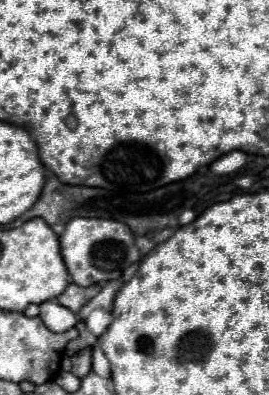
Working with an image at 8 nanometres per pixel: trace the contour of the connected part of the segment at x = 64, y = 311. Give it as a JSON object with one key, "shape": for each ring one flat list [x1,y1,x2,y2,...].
{"shape":[[48,300,40,304,40,318,52,332,66,332,70,330,78,318,74,312,70,312,66,306,58,304,56,300]]}

